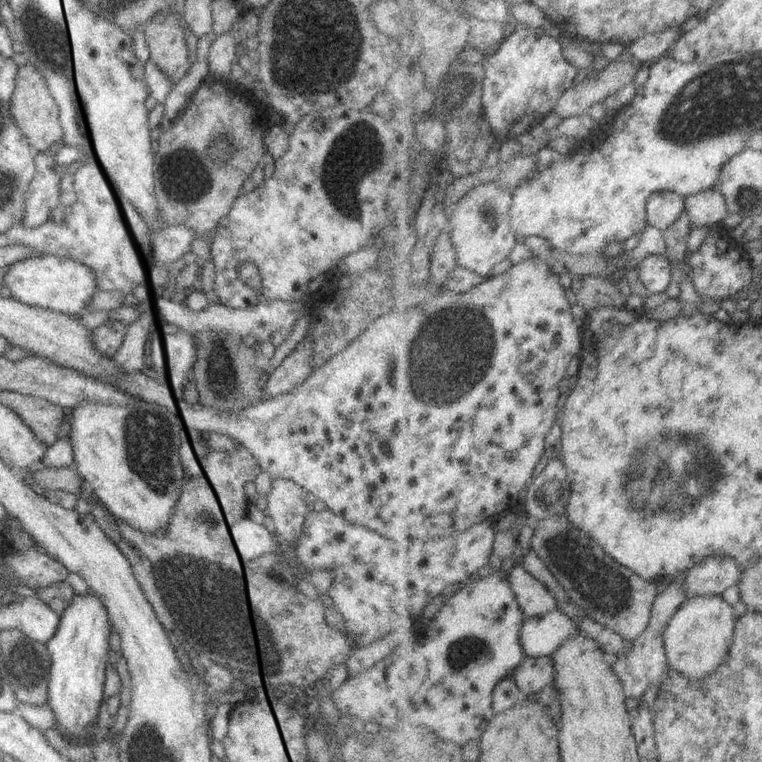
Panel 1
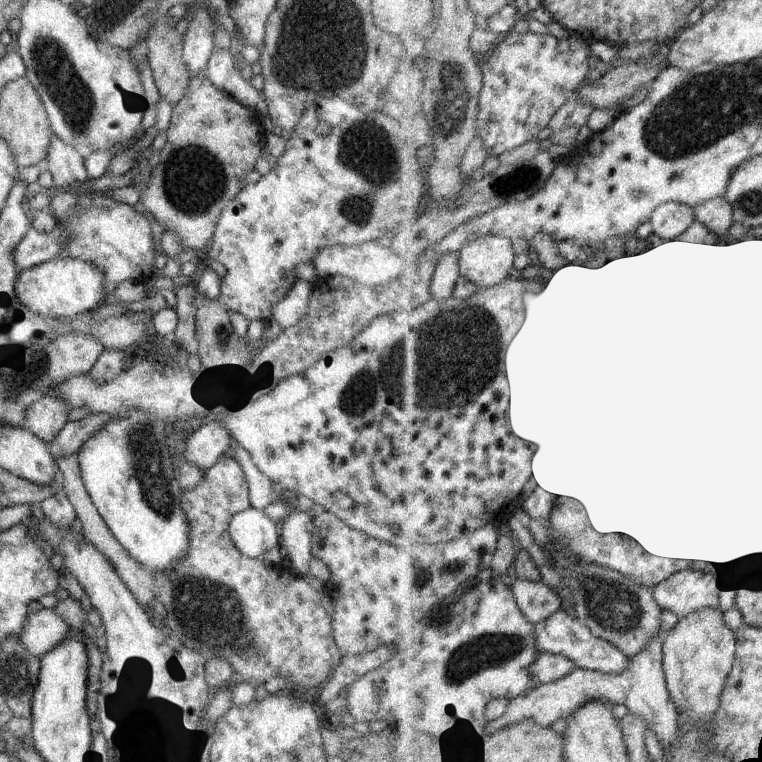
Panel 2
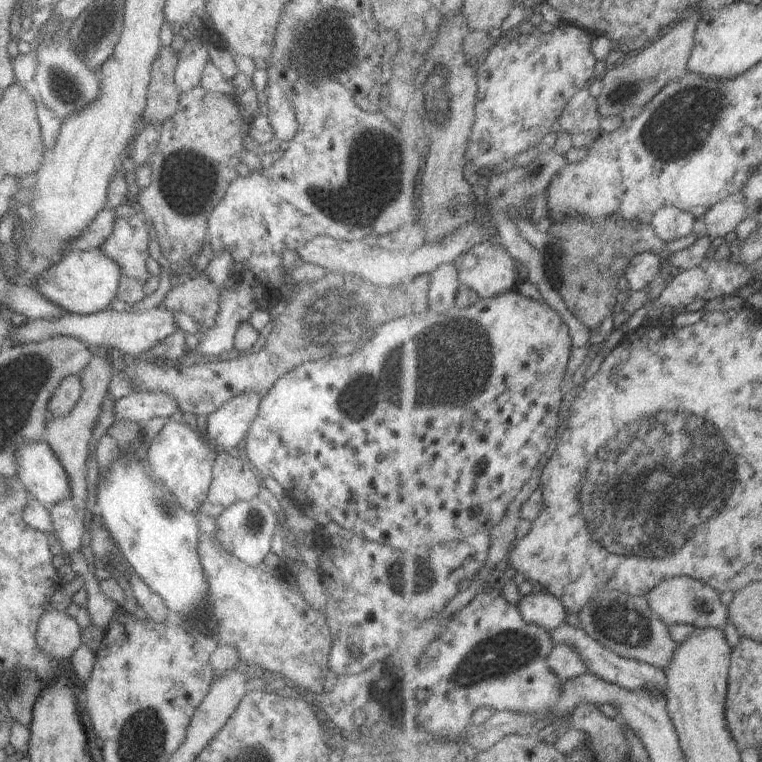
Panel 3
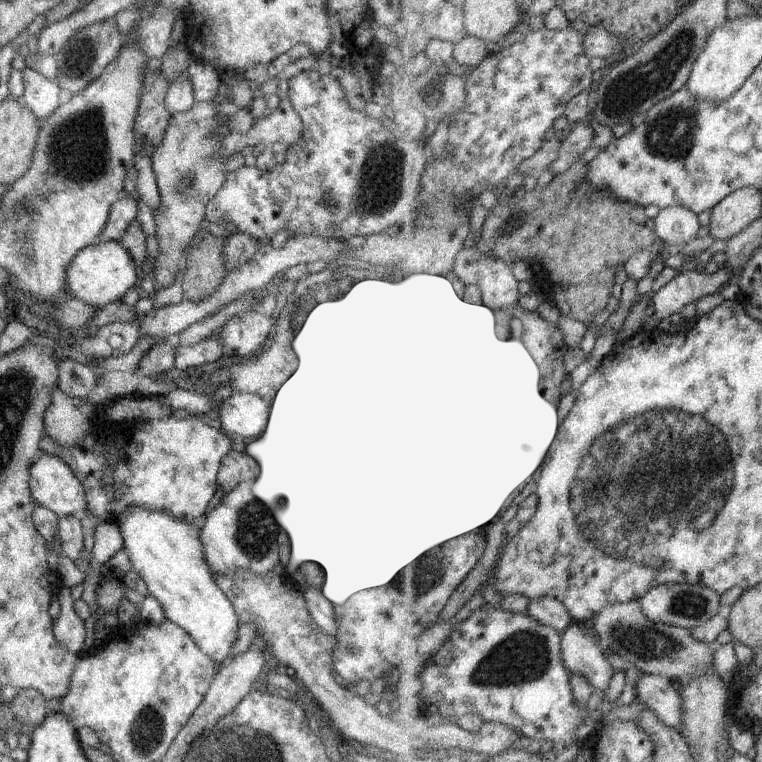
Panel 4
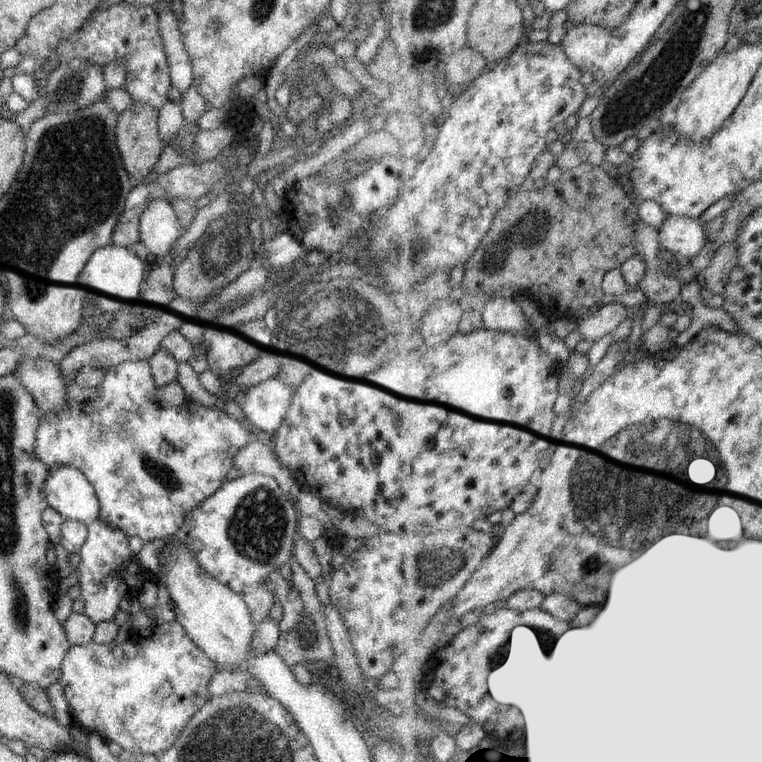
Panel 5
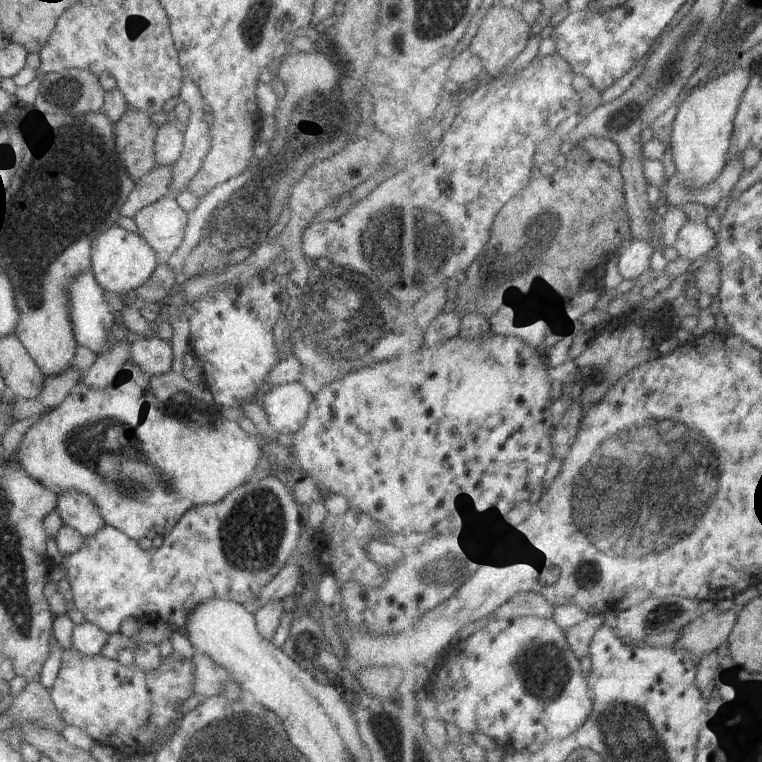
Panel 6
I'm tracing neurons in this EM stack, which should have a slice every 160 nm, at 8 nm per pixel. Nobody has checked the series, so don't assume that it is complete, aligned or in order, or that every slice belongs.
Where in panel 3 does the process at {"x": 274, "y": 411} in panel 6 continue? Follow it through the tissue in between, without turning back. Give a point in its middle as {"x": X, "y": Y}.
{"x": 224, "y": 431}

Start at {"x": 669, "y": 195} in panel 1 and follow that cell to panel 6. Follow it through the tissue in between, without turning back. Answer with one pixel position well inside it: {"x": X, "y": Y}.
{"x": 695, "y": 241}

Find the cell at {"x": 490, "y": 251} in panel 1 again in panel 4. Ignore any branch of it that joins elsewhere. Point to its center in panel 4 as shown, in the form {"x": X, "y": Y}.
{"x": 495, "y": 278}

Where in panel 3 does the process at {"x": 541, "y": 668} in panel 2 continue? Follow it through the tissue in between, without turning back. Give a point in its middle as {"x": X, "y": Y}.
{"x": 567, "y": 663}

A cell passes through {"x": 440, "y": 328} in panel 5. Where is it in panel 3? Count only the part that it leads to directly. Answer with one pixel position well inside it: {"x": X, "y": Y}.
{"x": 445, "y": 283}

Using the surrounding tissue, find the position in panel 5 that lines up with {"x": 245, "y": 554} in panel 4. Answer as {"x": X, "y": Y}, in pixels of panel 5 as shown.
{"x": 246, "y": 549}

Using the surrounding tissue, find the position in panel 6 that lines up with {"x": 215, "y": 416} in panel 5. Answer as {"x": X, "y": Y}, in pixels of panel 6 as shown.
{"x": 213, "y": 423}

